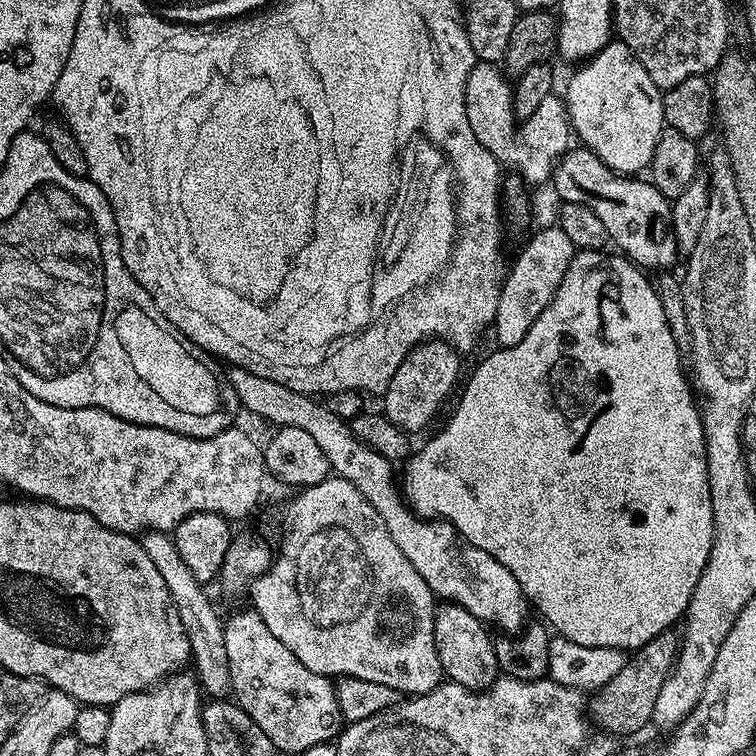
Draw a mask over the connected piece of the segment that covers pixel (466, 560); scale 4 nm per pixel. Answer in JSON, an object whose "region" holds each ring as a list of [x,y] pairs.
{"region":[[[235,366],[229,367],[227,374],[230,386],[234,386],[234,394],[238,394],[241,409],[245,413],[253,412],[254,415],[269,420],[276,428],[298,426],[298,430],[306,430],[306,434],[311,434],[314,437],[315,444],[325,452],[326,462],[330,462],[332,472],[346,482],[350,482],[356,487],[358,494],[362,494],[362,498],[366,498],[366,502],[370,502],[370,506],[374,506],[378,510],[386,530],[390,530],[390,538],[394,542],[394,546],[398,546],[402,550],[402,554],[406,554],[410,566],[414,566],[414,570],[418,570],[418,574],[422,574],[422,578],[426,582],[426,586],[430,586],[433,596],[441,601],[457,604],[470,610],[470,614],[474,614],[474,618],[478,618],[485,626],[492,626],[492,623],[496,623],[500,627],[501,633],[516,634],[523,629],[529,619],[530,605],[524,592],[518,586],[514,574],[510,574],[510,570],[506,570],[506,566],[502,566],[502,562],[490,558],[490,554],[486,554],[486,550],[478,550],[478,546],[466,542],[466,538],[462,538],[462,534],[458,534],[458,530],[447,520],[421,518],[411,511],[402,495],[397,469],[396,472],[392,469],[395,468],[393,461],[382,458],[382,454],[378,454],[378,450],[374,450],[363,444],[358,438],[354,438],[352,425],[349,421],[342,419],[338,414],[330,414],[327,403],[321,402],[317,397],[310,396],[306,392],[290,390],[290,386],[282,386],[282,382],[270,382],[270,378],[261,378],[258,374],[250,374],[250,370]]]}

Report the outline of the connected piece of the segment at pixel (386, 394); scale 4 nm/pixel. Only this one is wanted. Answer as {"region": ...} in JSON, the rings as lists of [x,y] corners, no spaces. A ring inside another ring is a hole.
{"region":[[[439,338],[429,339],[414,350],[410,350],[402,366],[394,370],[394,378],[390,378],[386,390],[382,393],[383,415],[404,432],[415,434],[422,431],[439,414],[440,407],[448,400],[448,395],[452,391],[453,393],[457,391],[461,383],[460,360],[462,360],[461,353]]]}

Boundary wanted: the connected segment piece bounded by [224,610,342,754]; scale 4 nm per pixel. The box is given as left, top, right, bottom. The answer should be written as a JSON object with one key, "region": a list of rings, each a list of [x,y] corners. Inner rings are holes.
{"region":[[[255,610],[247,611],[236,612],[224,620],[226,659],[230,661],[230,682],[235,703],[246,710],[250,718],[254,718],[254,722],[262,729],[262,734],[274,742],[277,753],[299,754],[302,750],[310,750],[310,746],[333,743],[342,731],[335,683],[314,670],[306,670],[306,666],[294,658],[294,653],[287,646],[282,646],[274,634],[270,634],[270,626],[262,622],[258,613]]]}

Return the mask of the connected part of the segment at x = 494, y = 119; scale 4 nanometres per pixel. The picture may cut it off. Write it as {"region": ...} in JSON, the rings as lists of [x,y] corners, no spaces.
{"region":[[[478,62],[470,70],[470,74],[466,78],[466,116],[470,118],[470,130],[474,130],[474,138],[478,138],[478,142],[482,142],[482,146],[486,146],[486,150],[490,150],[490,154],[494,154],[494,158],[499,160],[505,169],[521,176],[525,184],[529,186],[535,186],[535,184],[547,185],[552,179],[552,172],[556,168],[556,163],[570,148],[570,143],[568,144],[570,125],[565,101],[561,97],[559,100],[559,95],[556,94],[548,96],[546,102],[542,102],[542,106],[538,106],[538,110],[534,114],[530,114],[530,118],[522,121],[519,125],[520,129],[516,132],[518,121],[516,110],[512,105],[514,88],[510,80],[508,82],[507,79],[509,80],[509,77],[494,64]]]}

